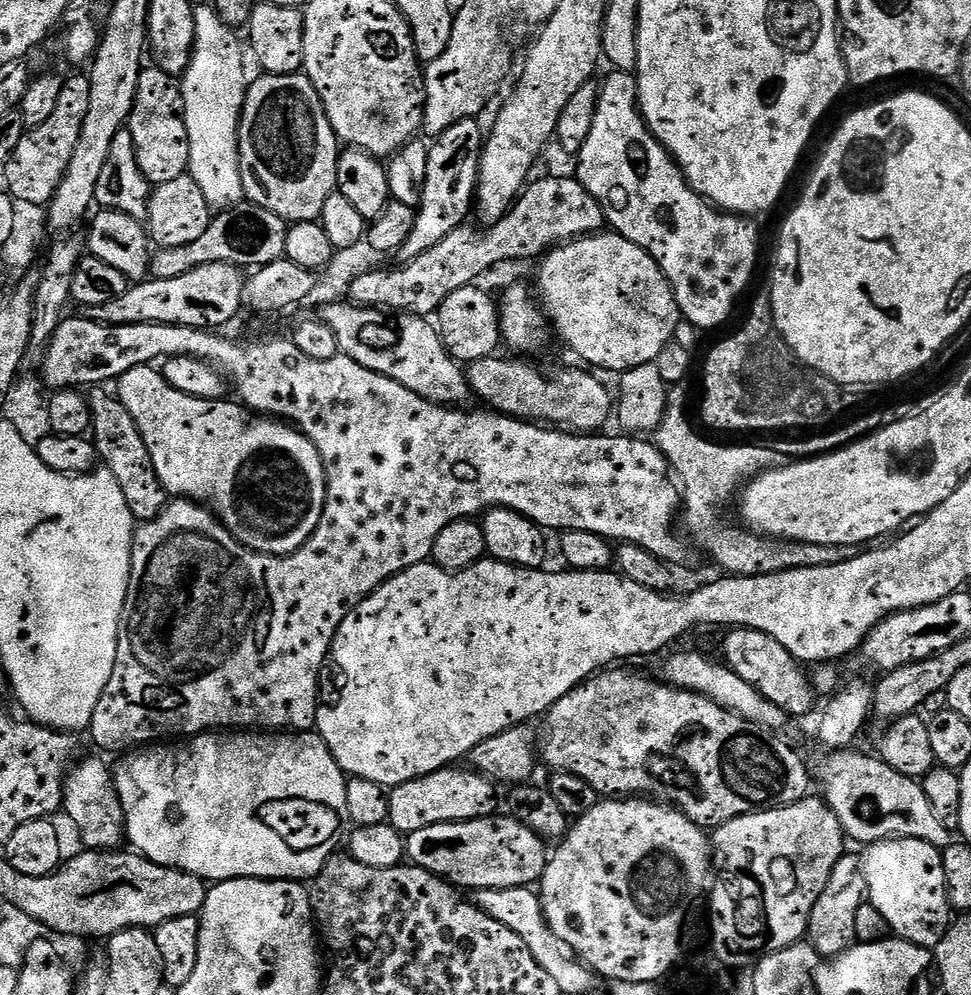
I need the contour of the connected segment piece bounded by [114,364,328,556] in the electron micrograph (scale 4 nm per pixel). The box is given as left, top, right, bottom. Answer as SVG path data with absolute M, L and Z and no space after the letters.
M140 364L136 368L126 370L126 374L122 374L120 379L115 381L114 388L116 389L114 392L122 402L122 406L126 406L126 410L130 410L130 418L134 418L134 422L146 442L146 450L150 450L150 462L154 462L154 470L169 497L203 502L211 509L216 519L224 525L231 536L252 552L261 552L267 556L289 556L291 552L298 551L310 538L310 534L314 534L314 530L322 518L324 503L326 502L326 490L328 489L324 463L314 446L314 442L310 442L310 438L306 438L299 427L293 426L291 423L281 422L276 418L252 418L256 420L248 420L248 416L250 417L249 409L239 402L231 404L231 399L203 400L182 394L182 390L174 390L174 386L170 386L170 382L166 382L163 371L156 369L155 372L154 369L155 367L147 364Z

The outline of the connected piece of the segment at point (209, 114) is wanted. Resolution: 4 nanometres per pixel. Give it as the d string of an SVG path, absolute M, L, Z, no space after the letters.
M215 7L195 9L196 41L192 47L192 60L184 71L180 93L184 99L184 121L190 142L190 162L188 172L198 182L206 202L214 210L233 208L245 199L240 173L240 115L244 109L244 99L248 93L249 77L244 77L244 56L236 41L233 29L216 13Z

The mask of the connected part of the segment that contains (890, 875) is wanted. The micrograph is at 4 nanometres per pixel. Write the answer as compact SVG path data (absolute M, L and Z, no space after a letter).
M914 838L880 840L863 849L860 865L868 887L867 903L872 904L874 910L882 914L882 918L886 918L889 929L901 940L909 940L911 944L935 950L954 919L954 909L949 904L946 894L946 870L942 870L941 849L930 846L924 840Z

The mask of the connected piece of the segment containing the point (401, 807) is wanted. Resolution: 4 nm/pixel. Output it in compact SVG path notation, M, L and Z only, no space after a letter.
M449 766L391 789L388 823L393 824L401 834L407 834L414 830L426 830L426 826L435 824L453 824L493 815L498 808L496 792L492 789L495 788L493 781L471 767L460 767L464 766Z

